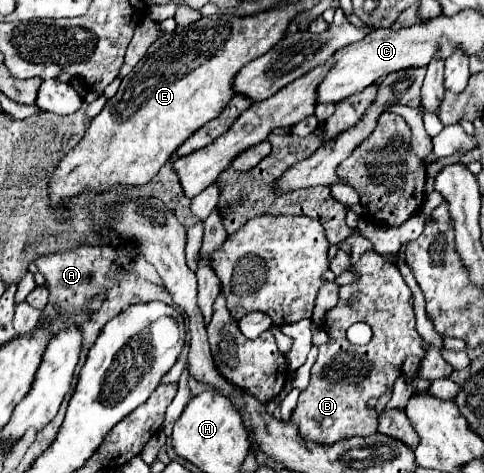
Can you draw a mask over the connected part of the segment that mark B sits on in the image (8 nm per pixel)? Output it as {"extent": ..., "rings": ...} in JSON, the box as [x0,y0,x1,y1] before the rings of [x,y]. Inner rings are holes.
{"extent":[291,250,425,444],"rings":[[[367,250],[351,266],[351,272],[357,272],[359,280],[351,282],[347,286],[341,286],[337,306],[327,310],[327,314],[325,314],[325,332],[327,332],[329,340],[327,340],[327,344],[319,346],[317,362],[311,368],[311,382],[301,392],[297,410],[293,412],[293,418],[291,418],[293,422],[299,424],[299,432],[303,438],[313,440],[313,442],[323,442],[323,444],[333,444],[347,436],[369,436],[369,434],[377,432],[377,414],[375,414],[375,410],[367,410],[367,400],[381,398],[387,392],[387,386],[395,384],[397,376],[401,374],[401,366],[409,354],[413,354],[413,356],[425,354],[421,348],[421,336],[415,330],[415,314],[413,314],[413,306],[409,304],[411,294],[409,294],[409,288],[403,282],[403,276],[397,270],[397,266],[383,260],[377,252]],[[355,322],[365,322],[373,328],[373,338],[369,344],[365,344],[365,346],[349,344],[346,330]]]}

